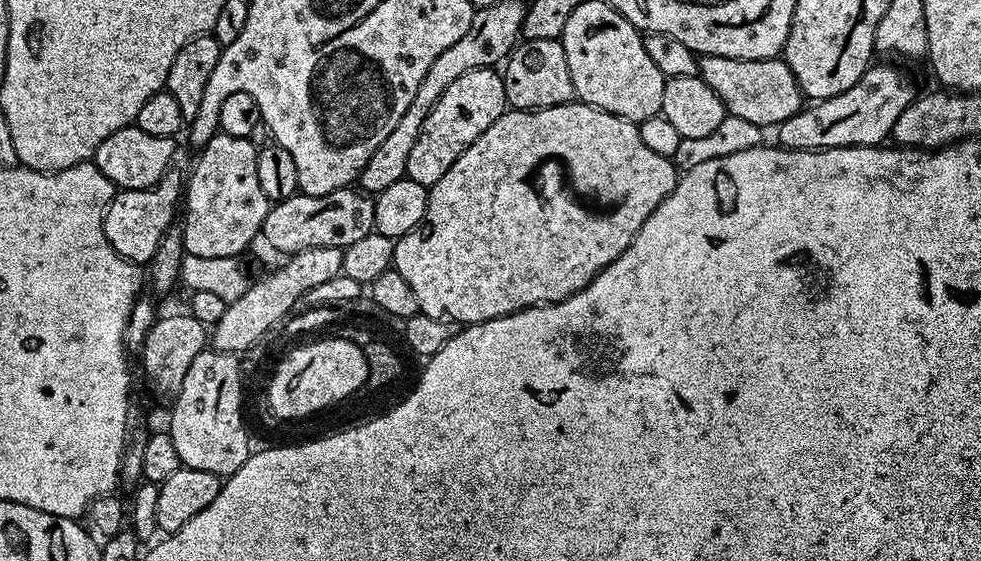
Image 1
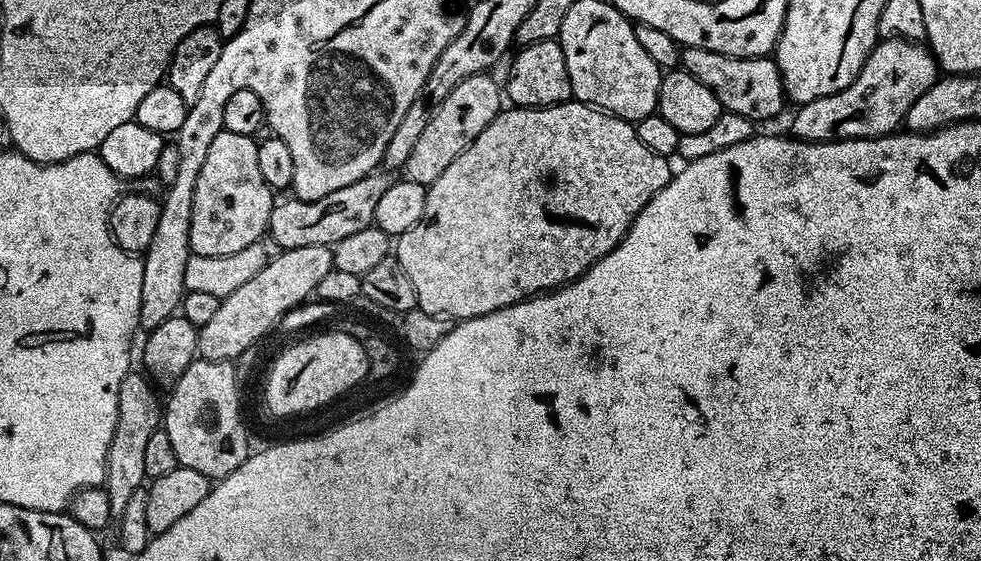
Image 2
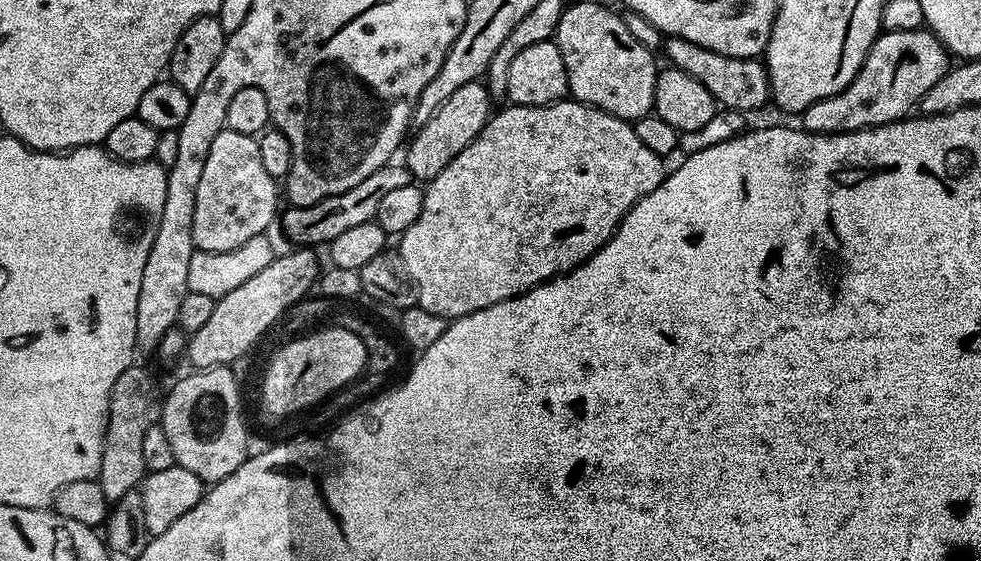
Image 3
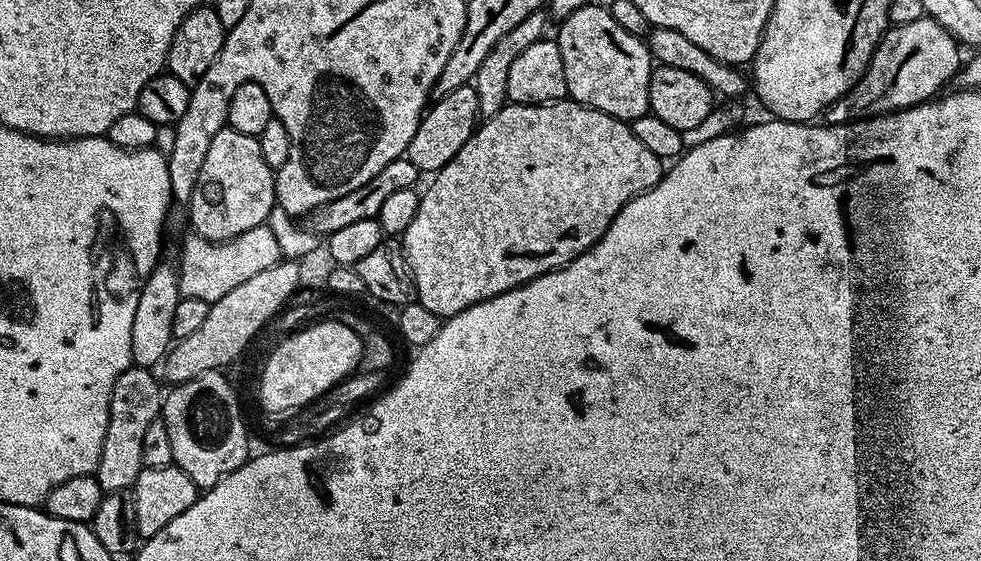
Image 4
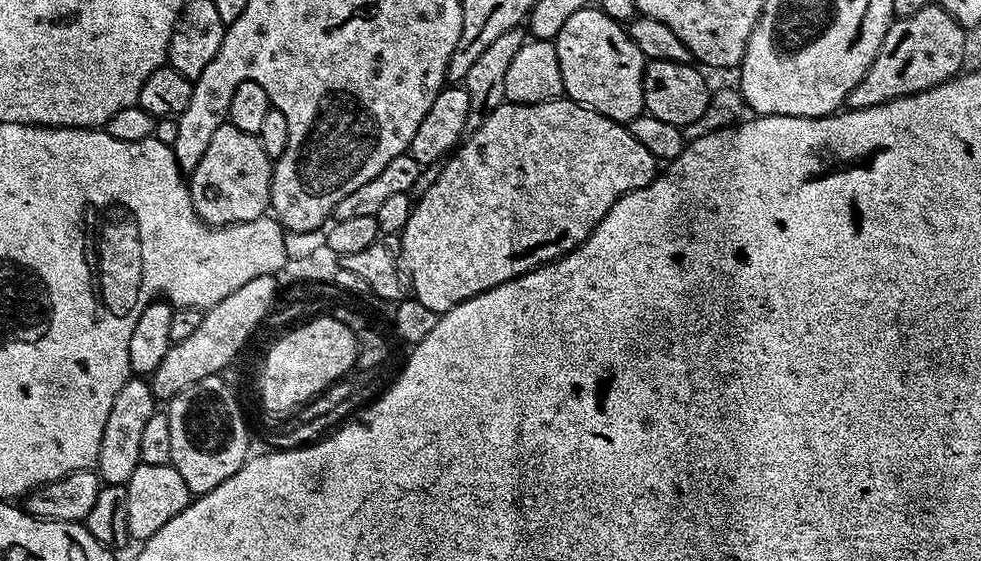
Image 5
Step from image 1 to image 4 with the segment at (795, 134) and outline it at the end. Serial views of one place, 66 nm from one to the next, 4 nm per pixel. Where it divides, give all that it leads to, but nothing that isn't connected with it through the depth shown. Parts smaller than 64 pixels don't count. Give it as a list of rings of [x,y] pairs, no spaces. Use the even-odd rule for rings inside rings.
[[[927,14],[918,18],[918,22],[889,27],[859,82],[824,111],[823,119],[829,124],[853,124],[856,120],[869,120],[924,104],[943,89],[940,88],[943,84],[953,83],[962,63],[960,51],[957,40]]]

